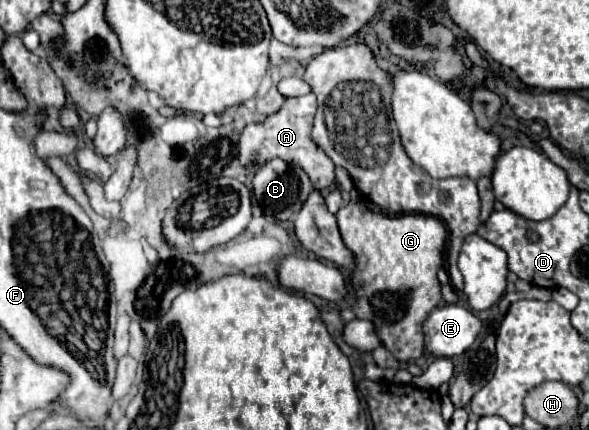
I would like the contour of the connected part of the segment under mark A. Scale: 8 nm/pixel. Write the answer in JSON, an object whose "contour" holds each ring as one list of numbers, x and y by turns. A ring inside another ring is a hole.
{"contour":[[305,94,305,96,297,96,297,98,287,98,283,102,283,106,275,114,267,116,263,122,247,124,239,136,241,166,251,166,251,168,259,170,267,162,281,158,287,164,295,164,297,168,305,170,305,174,311,178,315,190,321,190,321,192,327,190,335,182,335,164,323,152,323,148,319,148,311,138,315,110,317,110,315,94]]}

